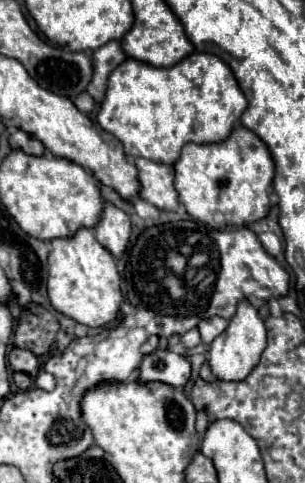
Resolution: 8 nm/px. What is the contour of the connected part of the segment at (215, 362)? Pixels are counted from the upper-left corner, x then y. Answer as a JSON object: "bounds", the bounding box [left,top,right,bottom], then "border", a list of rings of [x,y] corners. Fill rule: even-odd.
{"bounds":[207,303,265,381],"border":[[[239,303],[235,317],[231,319],[229,327],[209,345],[207,363],[213,375],[221,381],[243,381],[259,363],[261,353],[265,349],[265,325],[251,303]]]}

